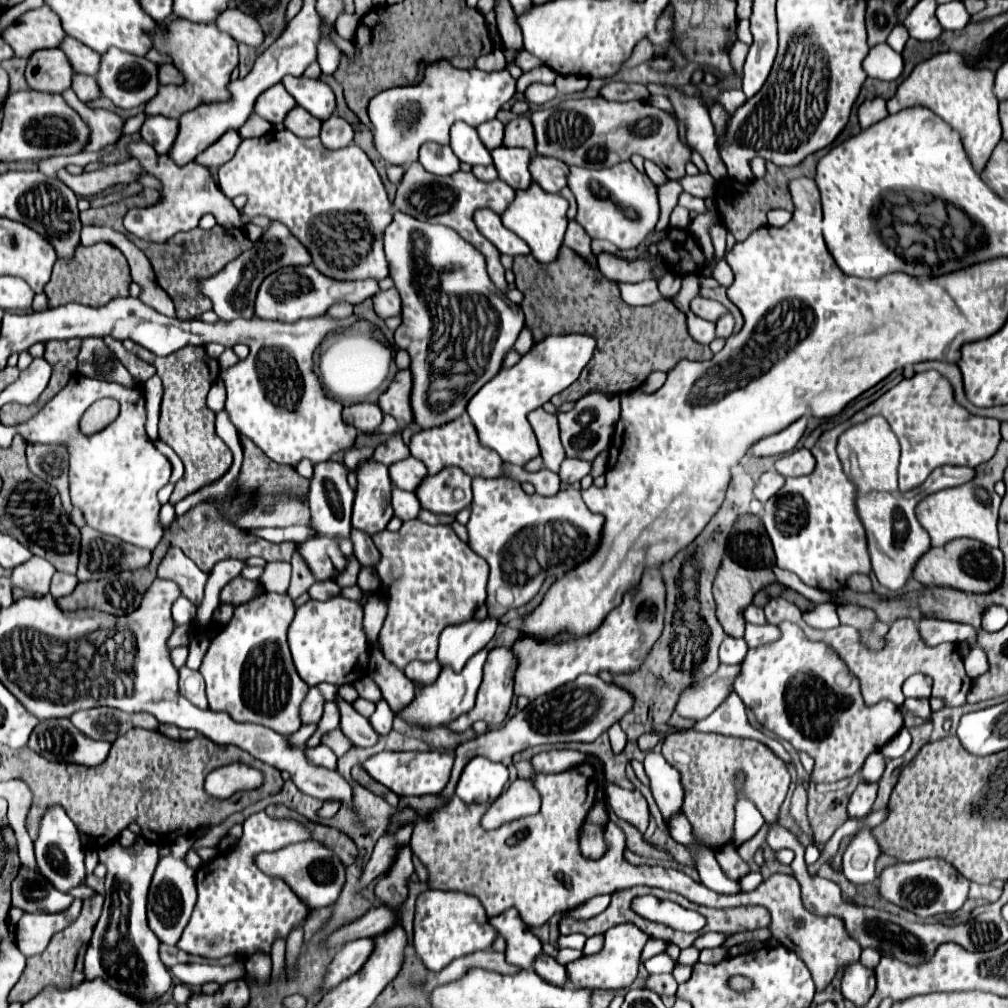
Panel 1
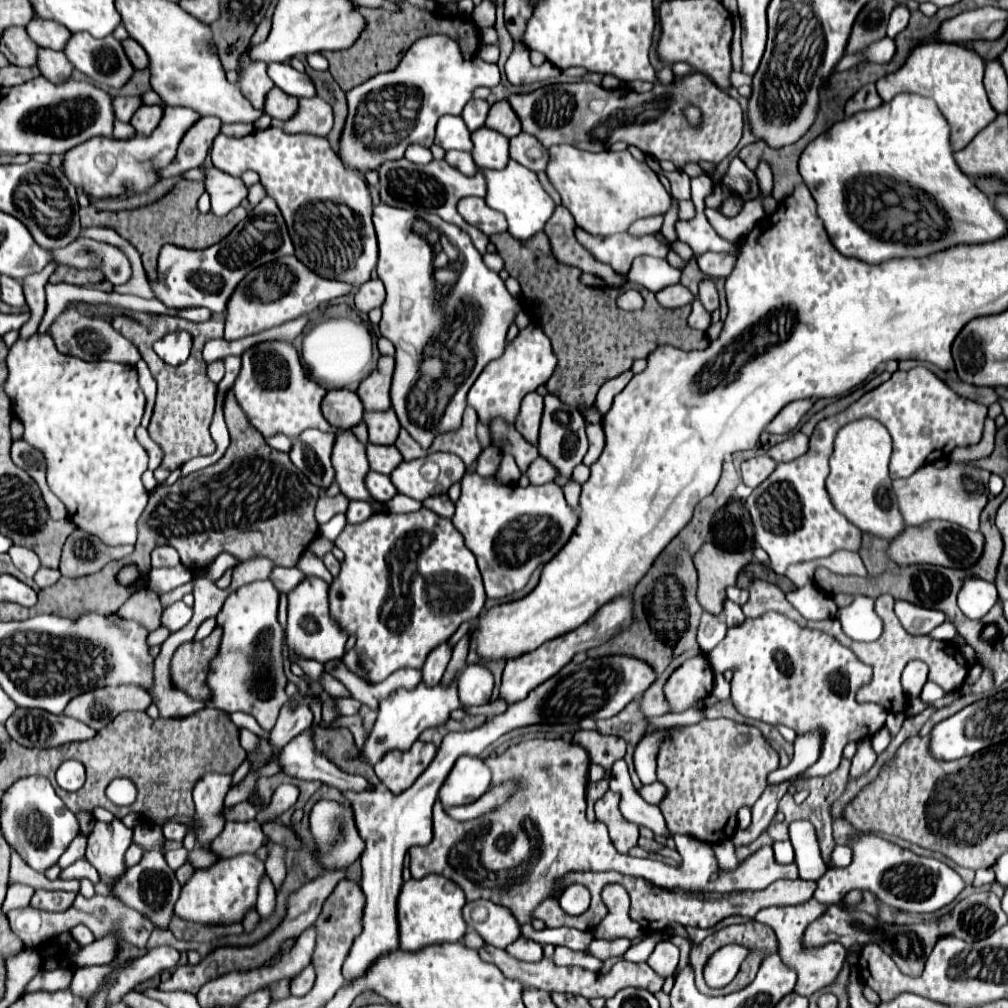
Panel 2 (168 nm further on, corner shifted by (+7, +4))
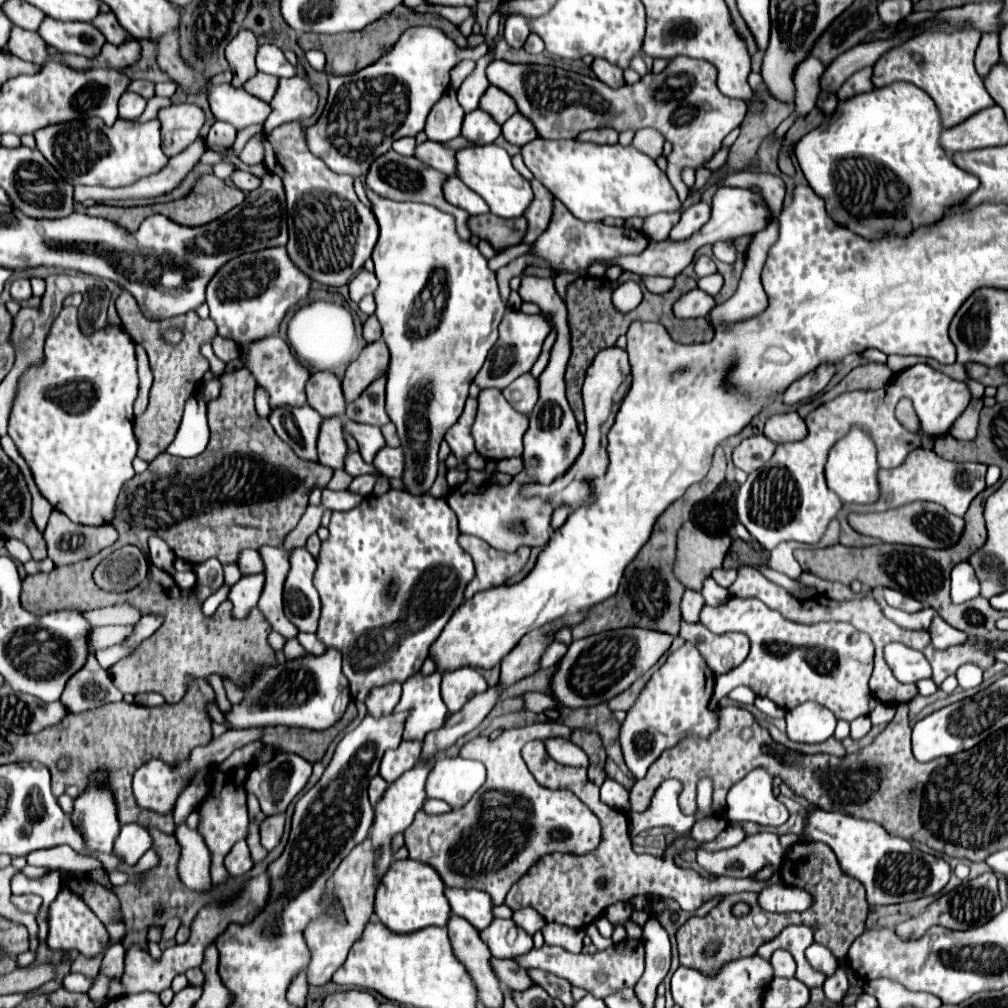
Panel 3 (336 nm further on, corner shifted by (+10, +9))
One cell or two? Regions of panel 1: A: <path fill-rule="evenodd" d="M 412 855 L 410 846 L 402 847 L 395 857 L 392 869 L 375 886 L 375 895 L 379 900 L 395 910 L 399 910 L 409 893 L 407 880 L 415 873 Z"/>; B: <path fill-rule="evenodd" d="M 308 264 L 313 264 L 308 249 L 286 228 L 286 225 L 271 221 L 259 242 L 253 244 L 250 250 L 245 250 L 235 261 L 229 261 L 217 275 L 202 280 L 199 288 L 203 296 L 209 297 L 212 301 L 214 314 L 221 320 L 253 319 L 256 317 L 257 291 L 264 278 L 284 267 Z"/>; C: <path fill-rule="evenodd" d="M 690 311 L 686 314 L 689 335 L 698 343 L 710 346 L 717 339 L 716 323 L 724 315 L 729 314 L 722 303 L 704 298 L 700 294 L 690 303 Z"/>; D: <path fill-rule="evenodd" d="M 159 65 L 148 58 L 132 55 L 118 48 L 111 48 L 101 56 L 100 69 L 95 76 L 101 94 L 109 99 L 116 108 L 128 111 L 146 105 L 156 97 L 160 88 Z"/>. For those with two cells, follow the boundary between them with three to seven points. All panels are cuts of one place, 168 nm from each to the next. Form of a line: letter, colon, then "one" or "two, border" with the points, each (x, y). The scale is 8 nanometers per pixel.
A: one
B: one
C: two, border (690, 310), (699, 317), (715, 323)
D: one

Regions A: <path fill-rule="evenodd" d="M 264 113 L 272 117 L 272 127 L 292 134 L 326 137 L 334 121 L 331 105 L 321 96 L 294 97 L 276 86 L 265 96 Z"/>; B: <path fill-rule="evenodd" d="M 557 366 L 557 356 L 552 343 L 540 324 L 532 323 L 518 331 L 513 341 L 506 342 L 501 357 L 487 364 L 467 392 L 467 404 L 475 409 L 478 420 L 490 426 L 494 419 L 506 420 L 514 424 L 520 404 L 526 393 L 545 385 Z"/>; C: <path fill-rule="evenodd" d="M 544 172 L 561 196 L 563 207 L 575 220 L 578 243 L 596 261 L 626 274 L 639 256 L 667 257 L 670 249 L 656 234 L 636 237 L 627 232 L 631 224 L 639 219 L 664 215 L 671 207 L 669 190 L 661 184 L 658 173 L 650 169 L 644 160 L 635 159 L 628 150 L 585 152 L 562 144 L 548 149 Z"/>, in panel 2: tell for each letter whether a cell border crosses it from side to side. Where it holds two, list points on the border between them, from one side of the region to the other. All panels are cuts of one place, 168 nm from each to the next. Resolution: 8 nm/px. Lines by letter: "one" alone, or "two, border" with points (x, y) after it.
A: two, border (298, 97), (297, 108), (287, 119), (272, 118)
B: one
C: two, border (576, 226), (579, 225), (590, 234), (600, 236), (626, 232)

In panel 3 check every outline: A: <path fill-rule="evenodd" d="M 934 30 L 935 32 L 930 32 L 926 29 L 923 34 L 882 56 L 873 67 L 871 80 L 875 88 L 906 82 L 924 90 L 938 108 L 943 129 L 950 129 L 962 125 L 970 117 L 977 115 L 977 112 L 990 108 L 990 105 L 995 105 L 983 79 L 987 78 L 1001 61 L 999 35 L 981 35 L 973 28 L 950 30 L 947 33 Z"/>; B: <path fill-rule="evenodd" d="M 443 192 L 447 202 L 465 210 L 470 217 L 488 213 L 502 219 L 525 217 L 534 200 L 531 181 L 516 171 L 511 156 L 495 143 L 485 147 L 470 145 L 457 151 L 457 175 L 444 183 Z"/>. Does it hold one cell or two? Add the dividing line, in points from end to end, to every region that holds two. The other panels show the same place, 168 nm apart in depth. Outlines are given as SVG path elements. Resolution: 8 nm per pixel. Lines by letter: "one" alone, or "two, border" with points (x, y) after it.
A: two, border (981, 35), (974, 53), (974, 68), (977, 74), (983, 78)
B: two, border (456, 176), (482, 198), (490, 212)

